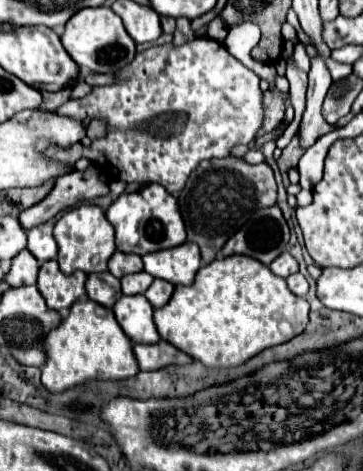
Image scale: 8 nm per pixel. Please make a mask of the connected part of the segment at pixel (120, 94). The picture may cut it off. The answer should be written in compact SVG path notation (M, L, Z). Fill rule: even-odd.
M197 37L181 47L173 47L171 43L149 47L147 51L137 53L129 67L119 71L119 79L121 81L115 87L93 87L83 99L71 99L57 109L59 115L69 115L77 121L87 121L87 117L103 119L107 123L107 135L91 141L89 147L81 143L75 143L75 147L69 149L49 147L45 151L47 157L69 165L87 157L97 167L115 171L115 177L125 183L159 183L169 193L179 193L191 171L203 159L227 157L233 145L251 143L263 125L263 93L259 89L259 77L229 55L223 43L207 37Z

